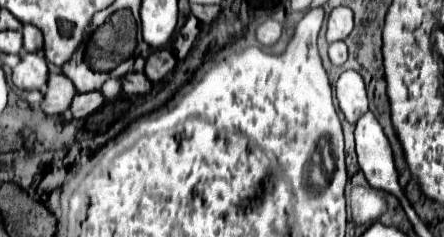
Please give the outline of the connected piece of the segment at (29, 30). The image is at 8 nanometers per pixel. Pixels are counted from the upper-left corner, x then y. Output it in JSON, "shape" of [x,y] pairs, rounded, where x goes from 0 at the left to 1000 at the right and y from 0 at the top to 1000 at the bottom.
{"shape":[[[56,105],[52,114],[52,190],[56,215],[88,215],[97,207],[97,139],[79,105]]]}

